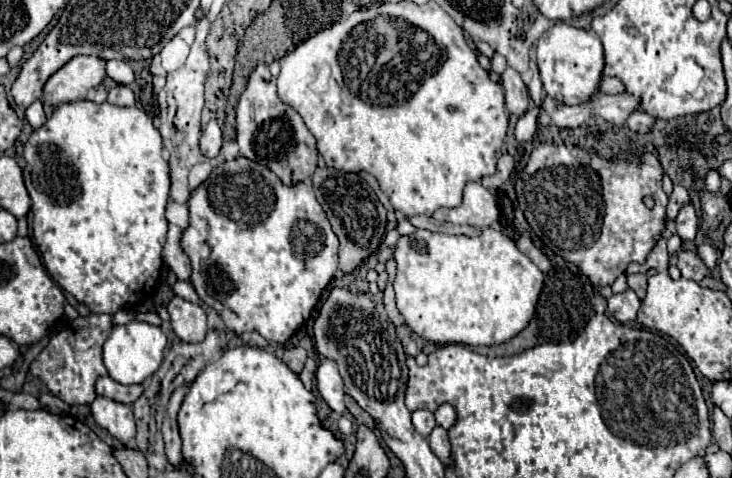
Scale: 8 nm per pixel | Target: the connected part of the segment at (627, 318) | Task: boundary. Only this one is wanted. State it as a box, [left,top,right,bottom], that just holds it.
[608,290,640,324]

